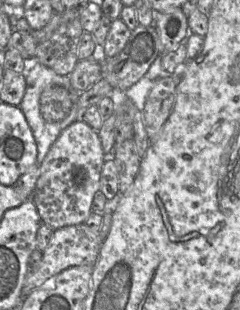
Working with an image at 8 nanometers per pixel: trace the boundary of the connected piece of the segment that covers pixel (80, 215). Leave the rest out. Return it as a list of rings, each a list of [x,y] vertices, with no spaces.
[[[77,119],[61,132],[40,164],[39,177],[31,197],[41,223],[56,230],[86,221],[92,212],[94,195],[100,190],[106,157],[98,132],[82,119]]]

